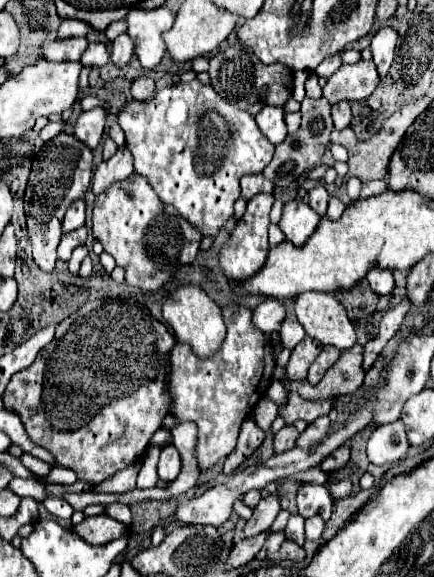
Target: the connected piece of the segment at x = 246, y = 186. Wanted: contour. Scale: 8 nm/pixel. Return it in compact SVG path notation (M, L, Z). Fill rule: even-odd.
M247 174L241 178L241 198L245 198L247 202L261 192L269 192L271 190L271 182L267 182L263 178L263 174Z

